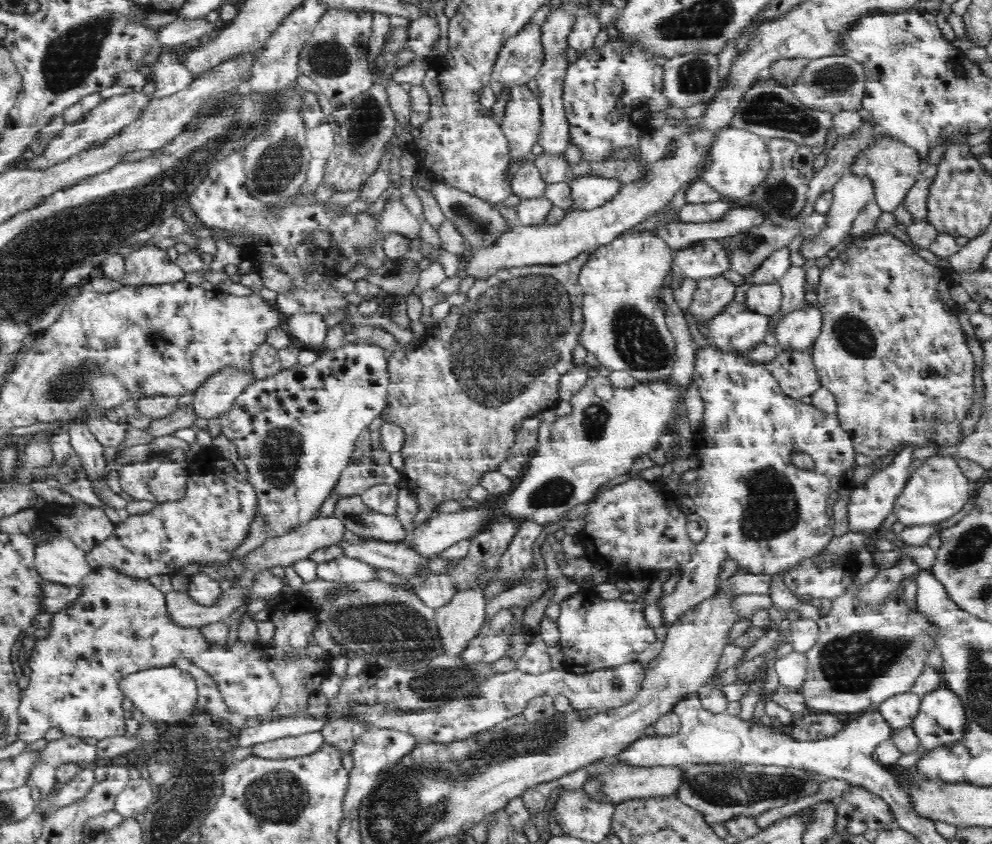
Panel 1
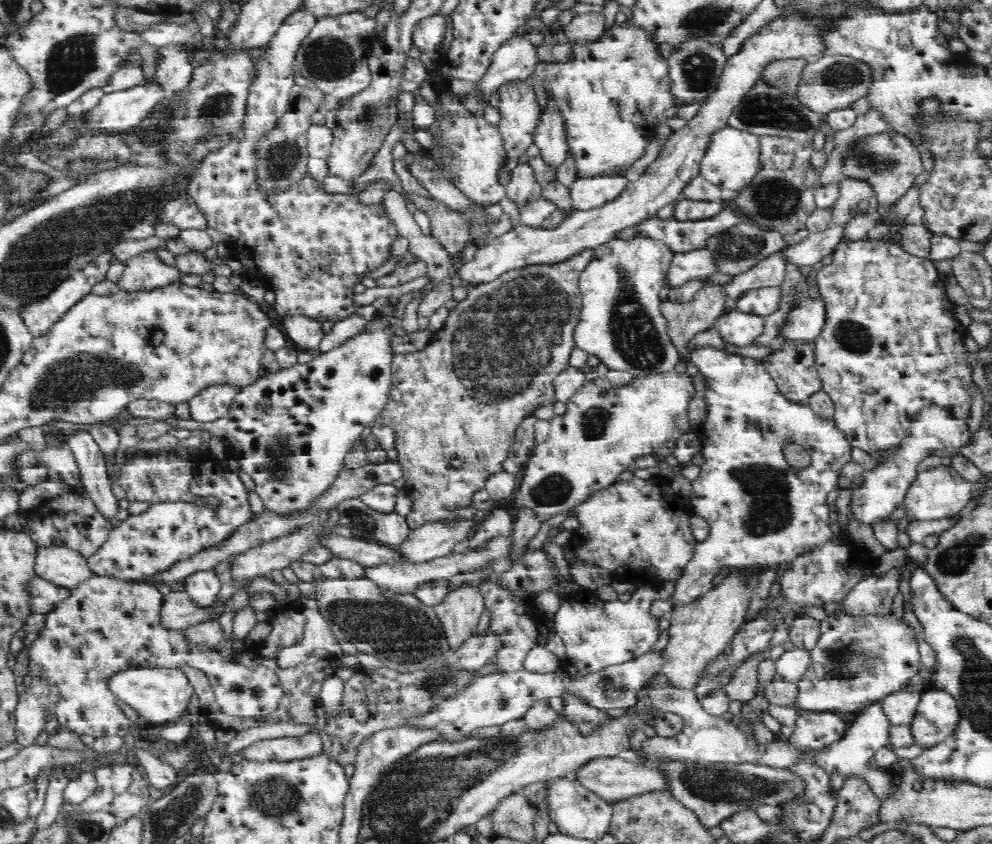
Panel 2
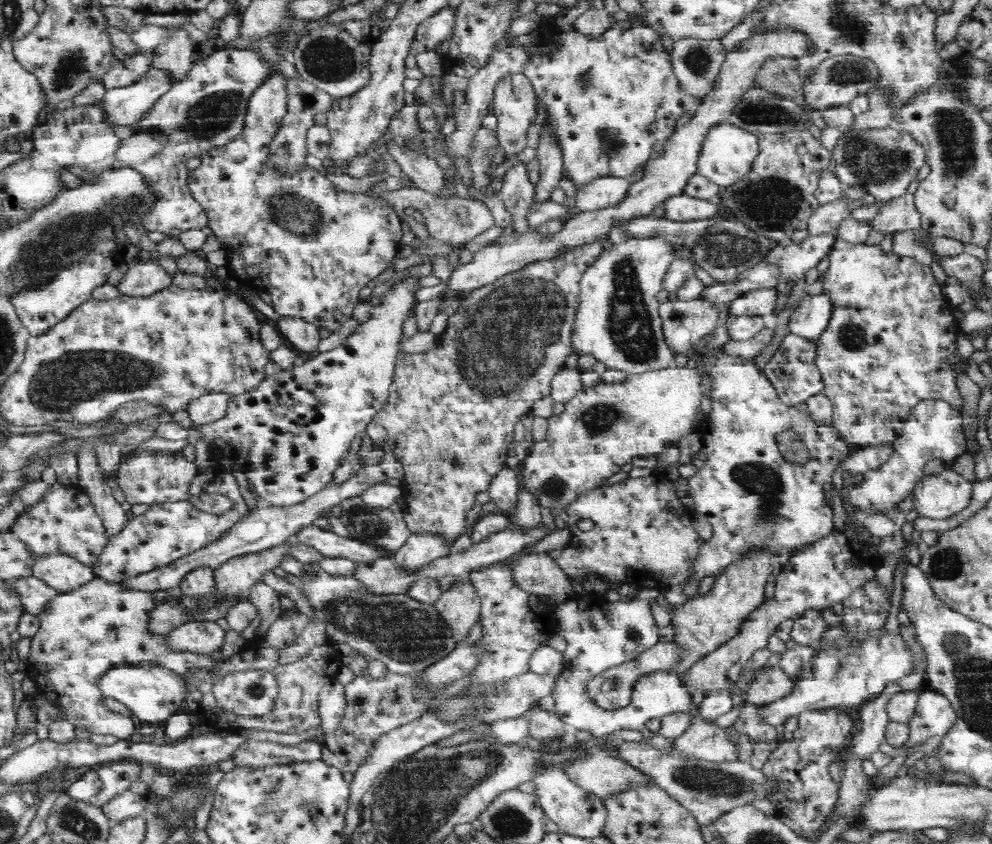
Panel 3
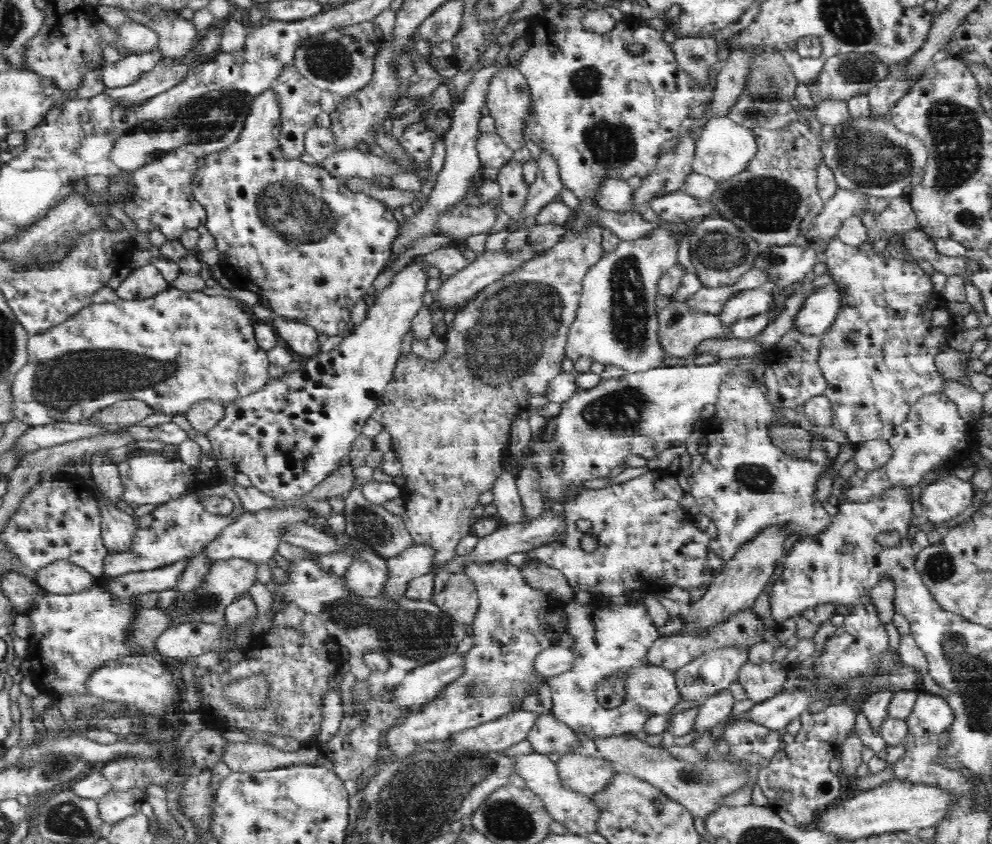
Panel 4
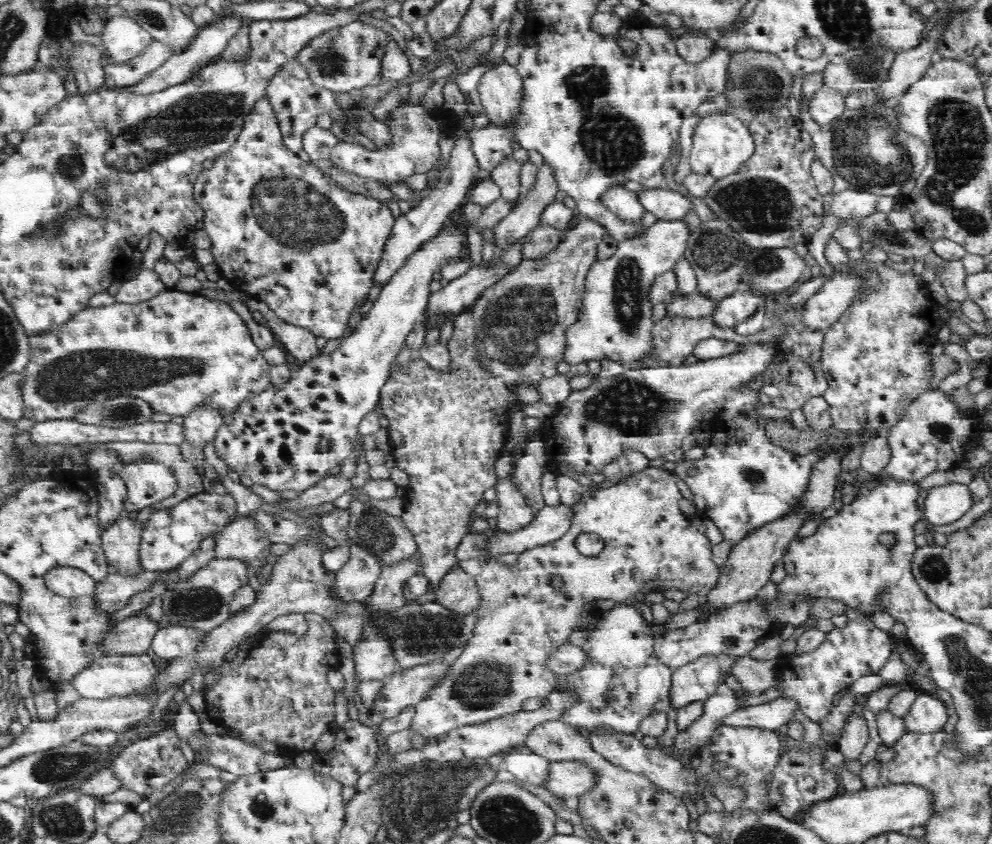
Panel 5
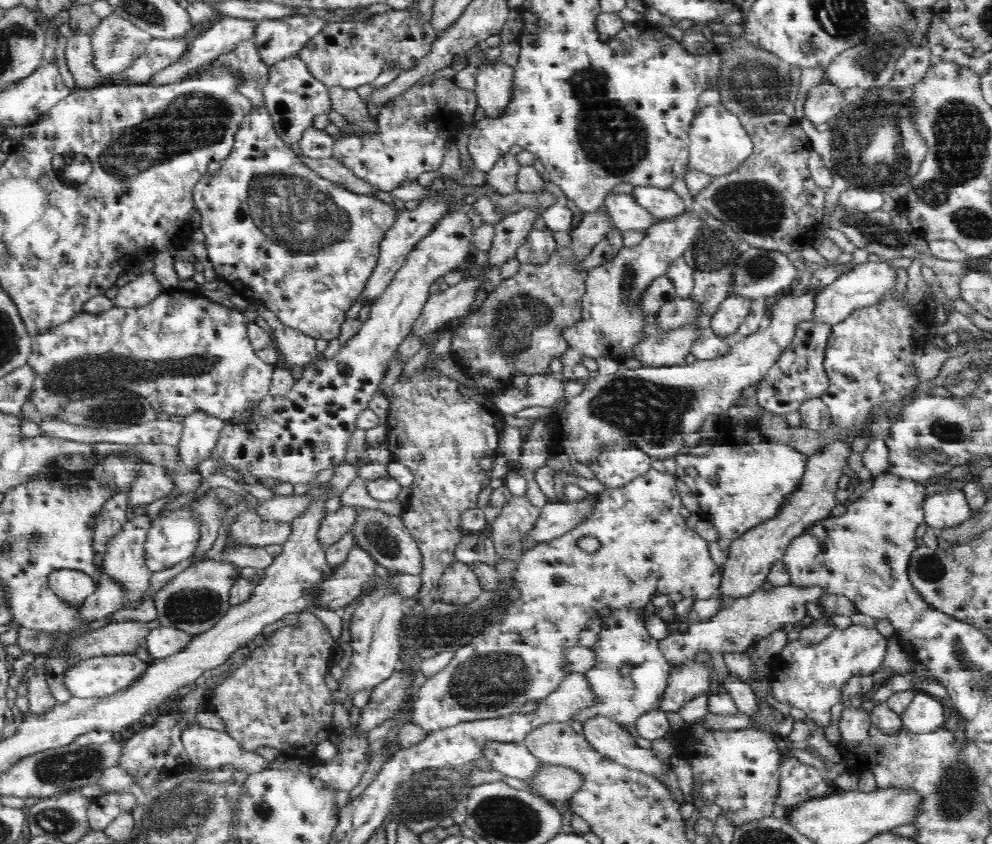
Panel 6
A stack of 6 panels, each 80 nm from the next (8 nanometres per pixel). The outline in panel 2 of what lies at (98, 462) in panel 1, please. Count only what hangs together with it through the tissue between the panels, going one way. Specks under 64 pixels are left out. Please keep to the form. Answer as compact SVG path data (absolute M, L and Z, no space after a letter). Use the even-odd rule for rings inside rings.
M84 430L76 431L73 435L68 434L65 437L66 445L75 456L82 486L96 503L100 512L104 513L108 519L114 520L120 508L108 481L106 471L108 462L104 451Z

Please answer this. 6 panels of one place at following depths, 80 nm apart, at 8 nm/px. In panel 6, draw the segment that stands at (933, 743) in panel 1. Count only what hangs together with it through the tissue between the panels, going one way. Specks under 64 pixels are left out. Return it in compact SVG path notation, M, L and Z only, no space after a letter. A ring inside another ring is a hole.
M918 691L910 706L900 716L906 729L924 734L944 726L948 720L948 709L940 699Z

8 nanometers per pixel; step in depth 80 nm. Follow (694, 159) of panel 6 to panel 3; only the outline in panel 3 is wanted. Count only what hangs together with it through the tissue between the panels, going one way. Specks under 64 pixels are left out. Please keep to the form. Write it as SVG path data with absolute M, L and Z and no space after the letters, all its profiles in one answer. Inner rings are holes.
M729 121L718 124L706 136L702 144L702 156L698 160L697 173L717 184L721 190L734 186L752 172L752 166L759 153L758 137Z

